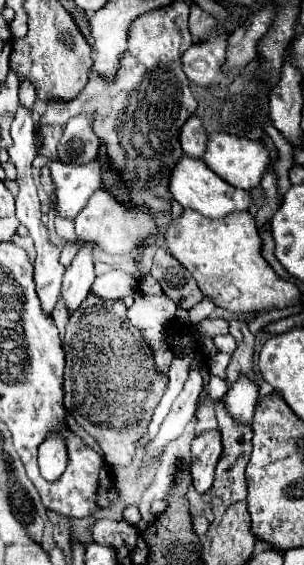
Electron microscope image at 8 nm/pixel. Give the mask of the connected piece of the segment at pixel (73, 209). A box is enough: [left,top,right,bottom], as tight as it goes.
[33,155,101,219]

